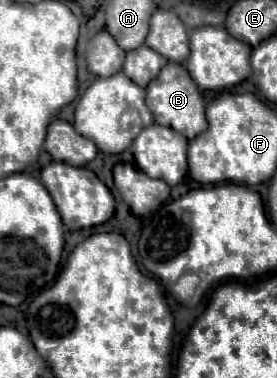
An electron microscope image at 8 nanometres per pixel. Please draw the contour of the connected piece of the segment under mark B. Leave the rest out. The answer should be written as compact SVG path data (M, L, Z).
M169 62L161 70L161 74L149 82L145 102L147 102L147 108L151 110L155 122L159 122L161 126L171 126L173 130L179 130L179 134L183 134L187 140L195 138L197 134L201 134L207 128L203 96L201 96L199 88L195 86L193 78L187 74L185 66L181 66L181 64Z

